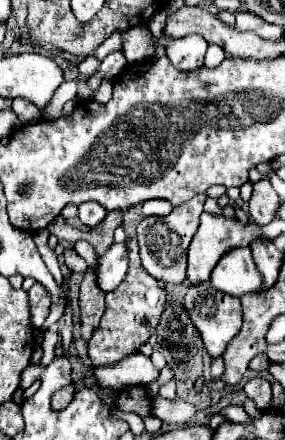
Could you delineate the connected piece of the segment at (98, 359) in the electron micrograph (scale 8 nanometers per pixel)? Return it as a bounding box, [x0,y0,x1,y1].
[88,238,166,366]

